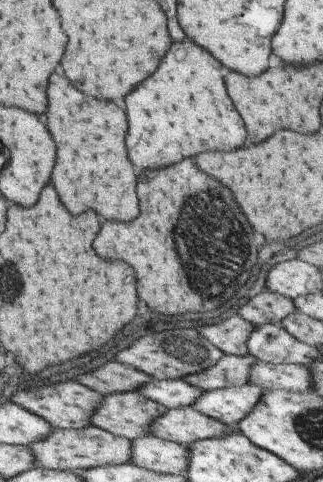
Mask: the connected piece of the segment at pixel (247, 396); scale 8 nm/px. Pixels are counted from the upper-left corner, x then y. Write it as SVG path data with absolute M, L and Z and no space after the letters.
M247 382L241 386L206 391L191 407L231 427L253 412L264 392Z

